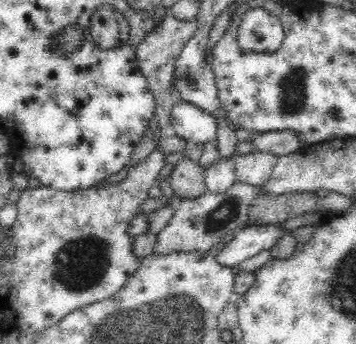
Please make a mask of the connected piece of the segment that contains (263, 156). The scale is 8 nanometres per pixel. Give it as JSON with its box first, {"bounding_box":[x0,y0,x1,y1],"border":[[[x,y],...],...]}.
{"bounding_box":[233,151,279,187],"border":[[[255,151],[253,154],[236,155],[233,158],[235,179],[238,184],[262,187],[272,174],[279,160],[274,154]]]}

